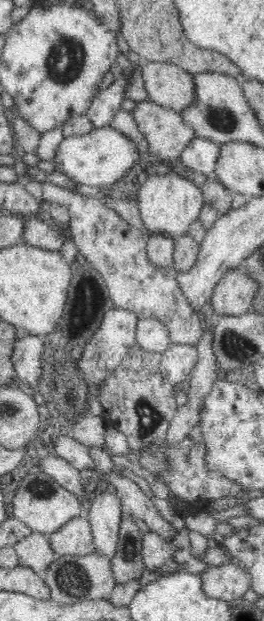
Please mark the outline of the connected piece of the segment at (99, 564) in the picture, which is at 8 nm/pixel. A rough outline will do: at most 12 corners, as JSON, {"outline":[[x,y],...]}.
{"outline":[[94,550],[69,558],[89,579],[85,599],[109,597],[117,585],[110,559]]}

